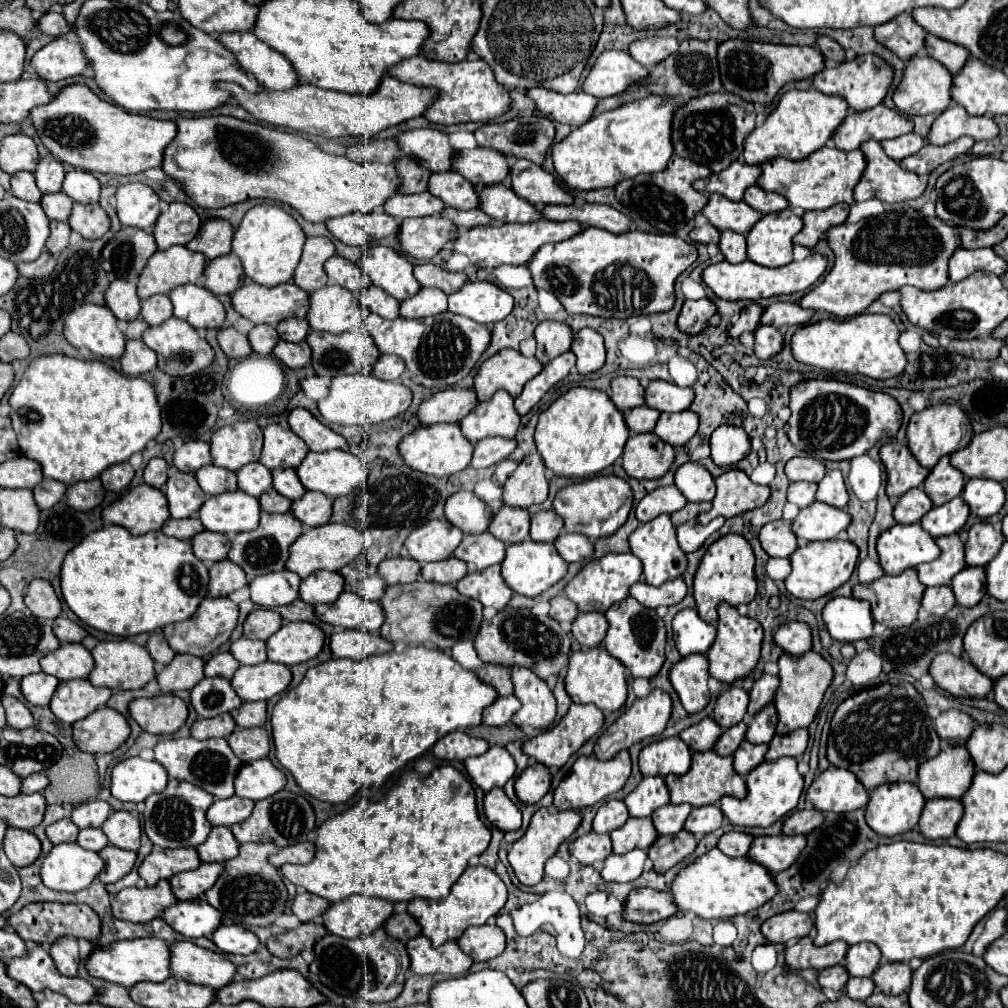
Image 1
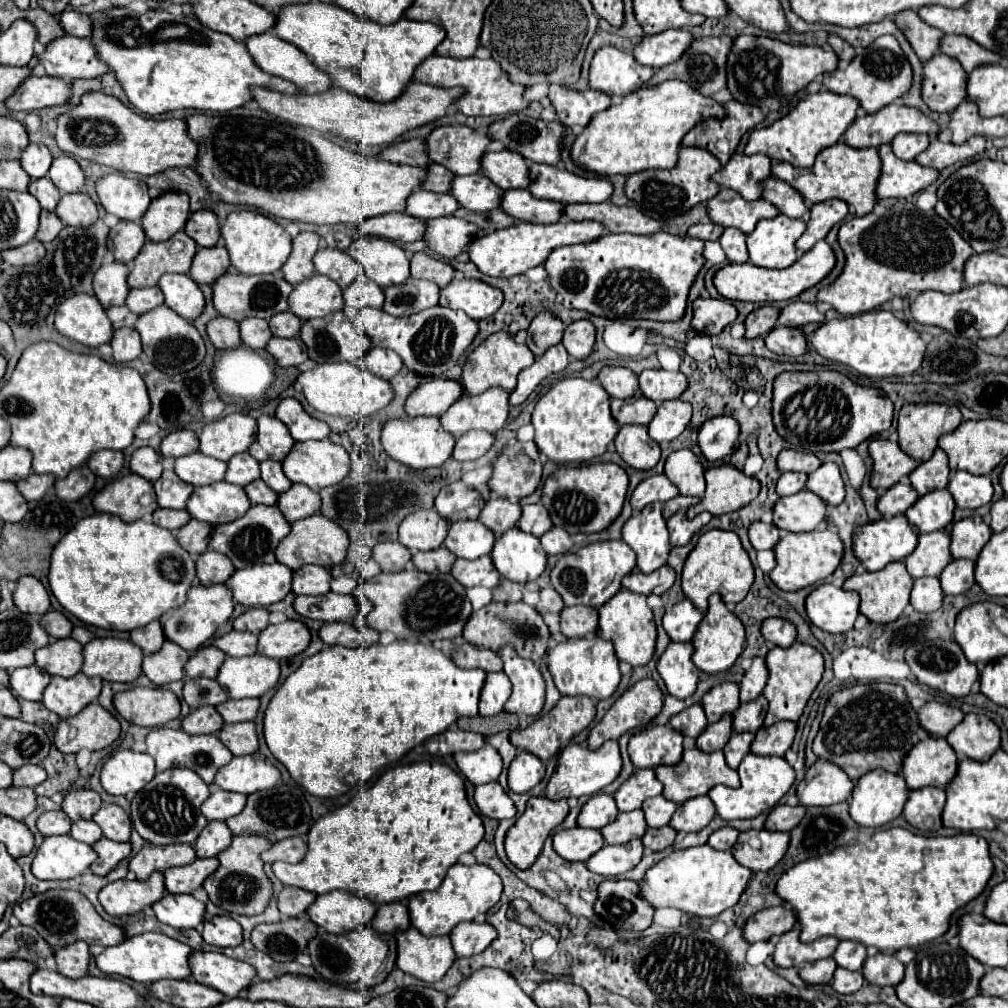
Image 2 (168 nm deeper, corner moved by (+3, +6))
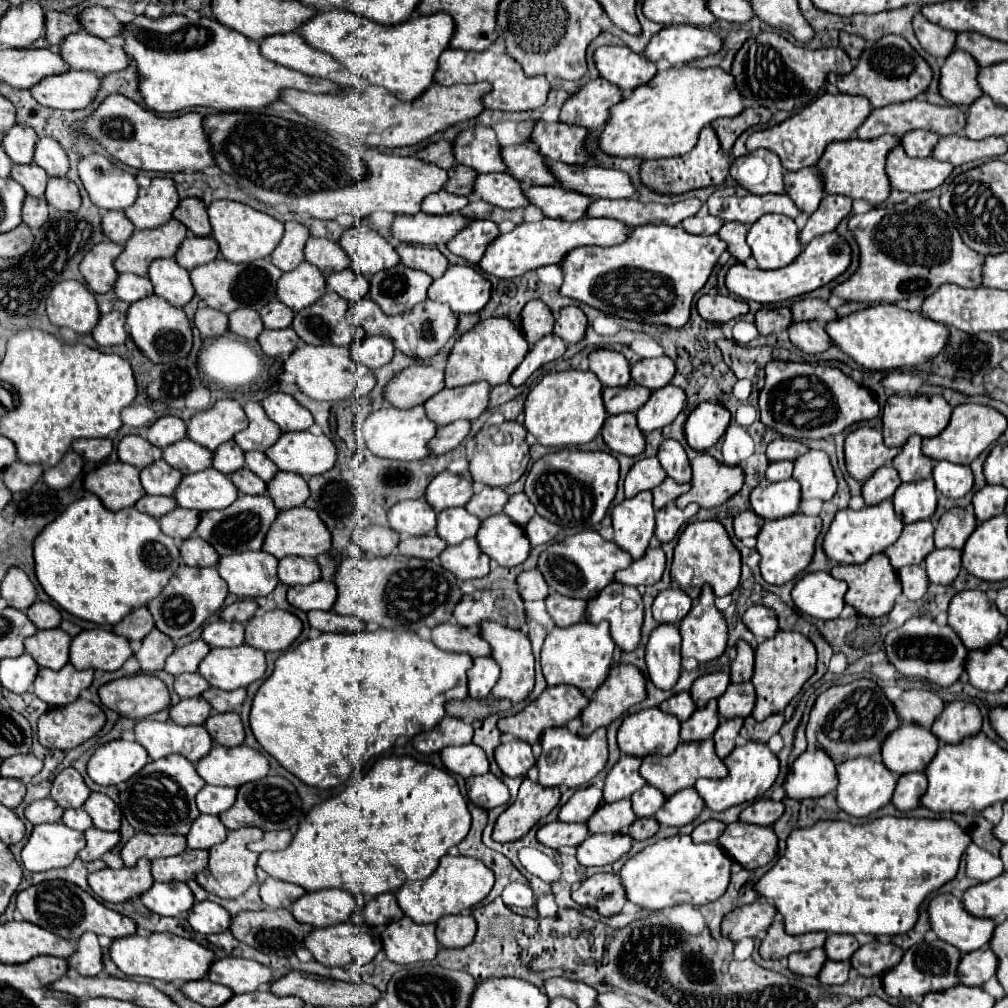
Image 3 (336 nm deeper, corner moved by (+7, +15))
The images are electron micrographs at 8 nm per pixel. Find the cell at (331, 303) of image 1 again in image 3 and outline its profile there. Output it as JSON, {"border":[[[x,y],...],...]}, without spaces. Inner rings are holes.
{"border":[[[302,261],[296,269],[284,273],[278,279],[276,287],[278,299],[292,311],[304,309],[306,305],[318,301],[318,297],[322,297],[324,291],[326,291],[324,275],[318,273],[318,269],[314,269],[314,265],[310,265],[308,261]]]}

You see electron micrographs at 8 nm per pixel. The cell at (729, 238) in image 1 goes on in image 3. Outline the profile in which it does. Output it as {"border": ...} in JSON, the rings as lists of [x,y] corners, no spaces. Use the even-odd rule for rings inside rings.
{"border":[[[728,221],[718,231],[718,237],[728,245],[730,255],[734,255],[740,263],[752,255],[750,247],[746,245],[746,233],[748,233],[748,227],[738,221]]]}

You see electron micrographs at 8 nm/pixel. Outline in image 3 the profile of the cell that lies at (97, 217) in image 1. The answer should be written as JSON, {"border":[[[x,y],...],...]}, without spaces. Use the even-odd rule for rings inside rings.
{"border":[[[66,177],[48,179],[48,187],[44,195],[46,195],[46,201],[60,211],[74,211],[80,207],[78,187]]]}

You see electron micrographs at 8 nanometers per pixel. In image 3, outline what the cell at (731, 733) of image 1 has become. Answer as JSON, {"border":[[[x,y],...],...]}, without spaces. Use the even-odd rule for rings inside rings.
{"border":[[[708,701],[706,707],[696,709],[694,715],[682,723],[680,737],[682,741],[704,741],[714,735],[718,725],[720,725],[720,717],[716,709],[716,701]]]}

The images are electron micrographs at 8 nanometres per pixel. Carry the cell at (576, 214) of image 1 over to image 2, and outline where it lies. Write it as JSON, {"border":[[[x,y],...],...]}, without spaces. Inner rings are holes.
{"border":[[[610,202],[566,204],[562,218],[564,220],[596,220],[596,222],[604,224],[608,232],[652,234],[662,228],[662,222],[656,222],[656,220],[644,216],[634,206],[616,206]]]}

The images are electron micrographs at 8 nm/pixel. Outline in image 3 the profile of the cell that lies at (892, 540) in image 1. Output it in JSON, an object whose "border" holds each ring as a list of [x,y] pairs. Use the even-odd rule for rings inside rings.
{"border":[[[882,501],[878,505],[864,507],[860,511],[842,509],[836,513],[830,529],[826,531],[822,549],[824,549],[826,557],[834,563],[848,563],[848,565],[850,563],[864,563],[874,553],[882,553],[888,545],[892,545],[900,537],[902,527],[904,527],[904,523],[894,513],[892,501]]]}

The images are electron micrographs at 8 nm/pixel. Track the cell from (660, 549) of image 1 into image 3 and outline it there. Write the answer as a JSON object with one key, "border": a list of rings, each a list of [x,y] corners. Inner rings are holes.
{"border":[[[642,491],[632,499],[624,499],[612,509],[612,541],[628,551],[632,559],[640,559],[654,537],[652,493]]]}

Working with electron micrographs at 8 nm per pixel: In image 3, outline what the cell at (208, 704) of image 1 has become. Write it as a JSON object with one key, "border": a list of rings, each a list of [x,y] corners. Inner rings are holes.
{"border":[[[184,673],[184,675],[178,675],[174,679],[174,691],[186,699],[186,697],[196,697],[196,695],[202,695],[206,689],[208,689],[208,681],[198,675],[198,673]]]}

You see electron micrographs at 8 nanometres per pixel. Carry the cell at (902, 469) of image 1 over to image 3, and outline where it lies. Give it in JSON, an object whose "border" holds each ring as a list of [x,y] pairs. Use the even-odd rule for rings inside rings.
{"border":[[[860,427],[848,433],[844,441],[846,471],[858,481],[866,481],[878,467],[890,463],[900,449],[890,449],[882,441],[882,431]]]}

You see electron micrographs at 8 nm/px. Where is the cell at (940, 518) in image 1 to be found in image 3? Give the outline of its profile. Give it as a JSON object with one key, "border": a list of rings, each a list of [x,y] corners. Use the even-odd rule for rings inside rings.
{"border":[[[924,479],[916,483],[902,483],[900,489],[894,493],[892,503],[896,515],[904,523],[914,523],[922,519],[930,519],[936,511],[936,489],[934,481]]]}

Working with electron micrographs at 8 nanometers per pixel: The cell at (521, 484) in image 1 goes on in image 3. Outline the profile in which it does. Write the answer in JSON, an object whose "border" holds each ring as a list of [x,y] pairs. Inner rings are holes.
{"border":[[[504,421],[502,425],[492,425],[476,433],[476,447],[470,457],[468,469],[476,483],[490,487],[506,487],[508,483],[514,483],[524,475],[528,461],[530,455],[524,425],[520,425],[518,421]]]}

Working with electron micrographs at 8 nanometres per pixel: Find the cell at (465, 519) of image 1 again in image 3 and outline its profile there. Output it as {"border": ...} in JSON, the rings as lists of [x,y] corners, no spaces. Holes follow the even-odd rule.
{"border":[[[450,471],[438,473],[426,489],[426,501],[436,513],[450,507],[464,507],[472,497],[472,481]]]}

